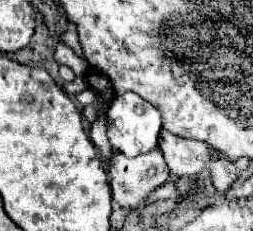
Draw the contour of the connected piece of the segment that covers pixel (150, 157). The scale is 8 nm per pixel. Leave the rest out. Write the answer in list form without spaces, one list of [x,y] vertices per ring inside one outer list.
[[[154,147],[152,151],[138,155],[138,157],[126,157],[126,155],[120,155],[118,151],[112,149],[112,159],[108,161],[108,177],[110,177],[112,201],[120,209],[132,211],[132,209],[138,209],[140,205],[144,205],[148,195],[168,181],[170,171],[164,161],[164,153],[158,147]]]

